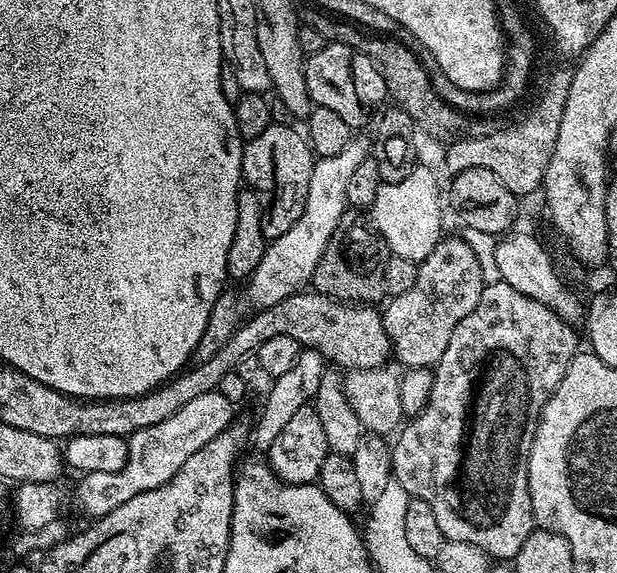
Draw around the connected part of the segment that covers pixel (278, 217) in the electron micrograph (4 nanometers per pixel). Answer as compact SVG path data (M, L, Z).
M270 124L260 135L249 138L242 150L242 179L254 190L262 204L262 231L267 239L284 235L304 211L308 183L312 179L315 156L310 142L295 126Z

